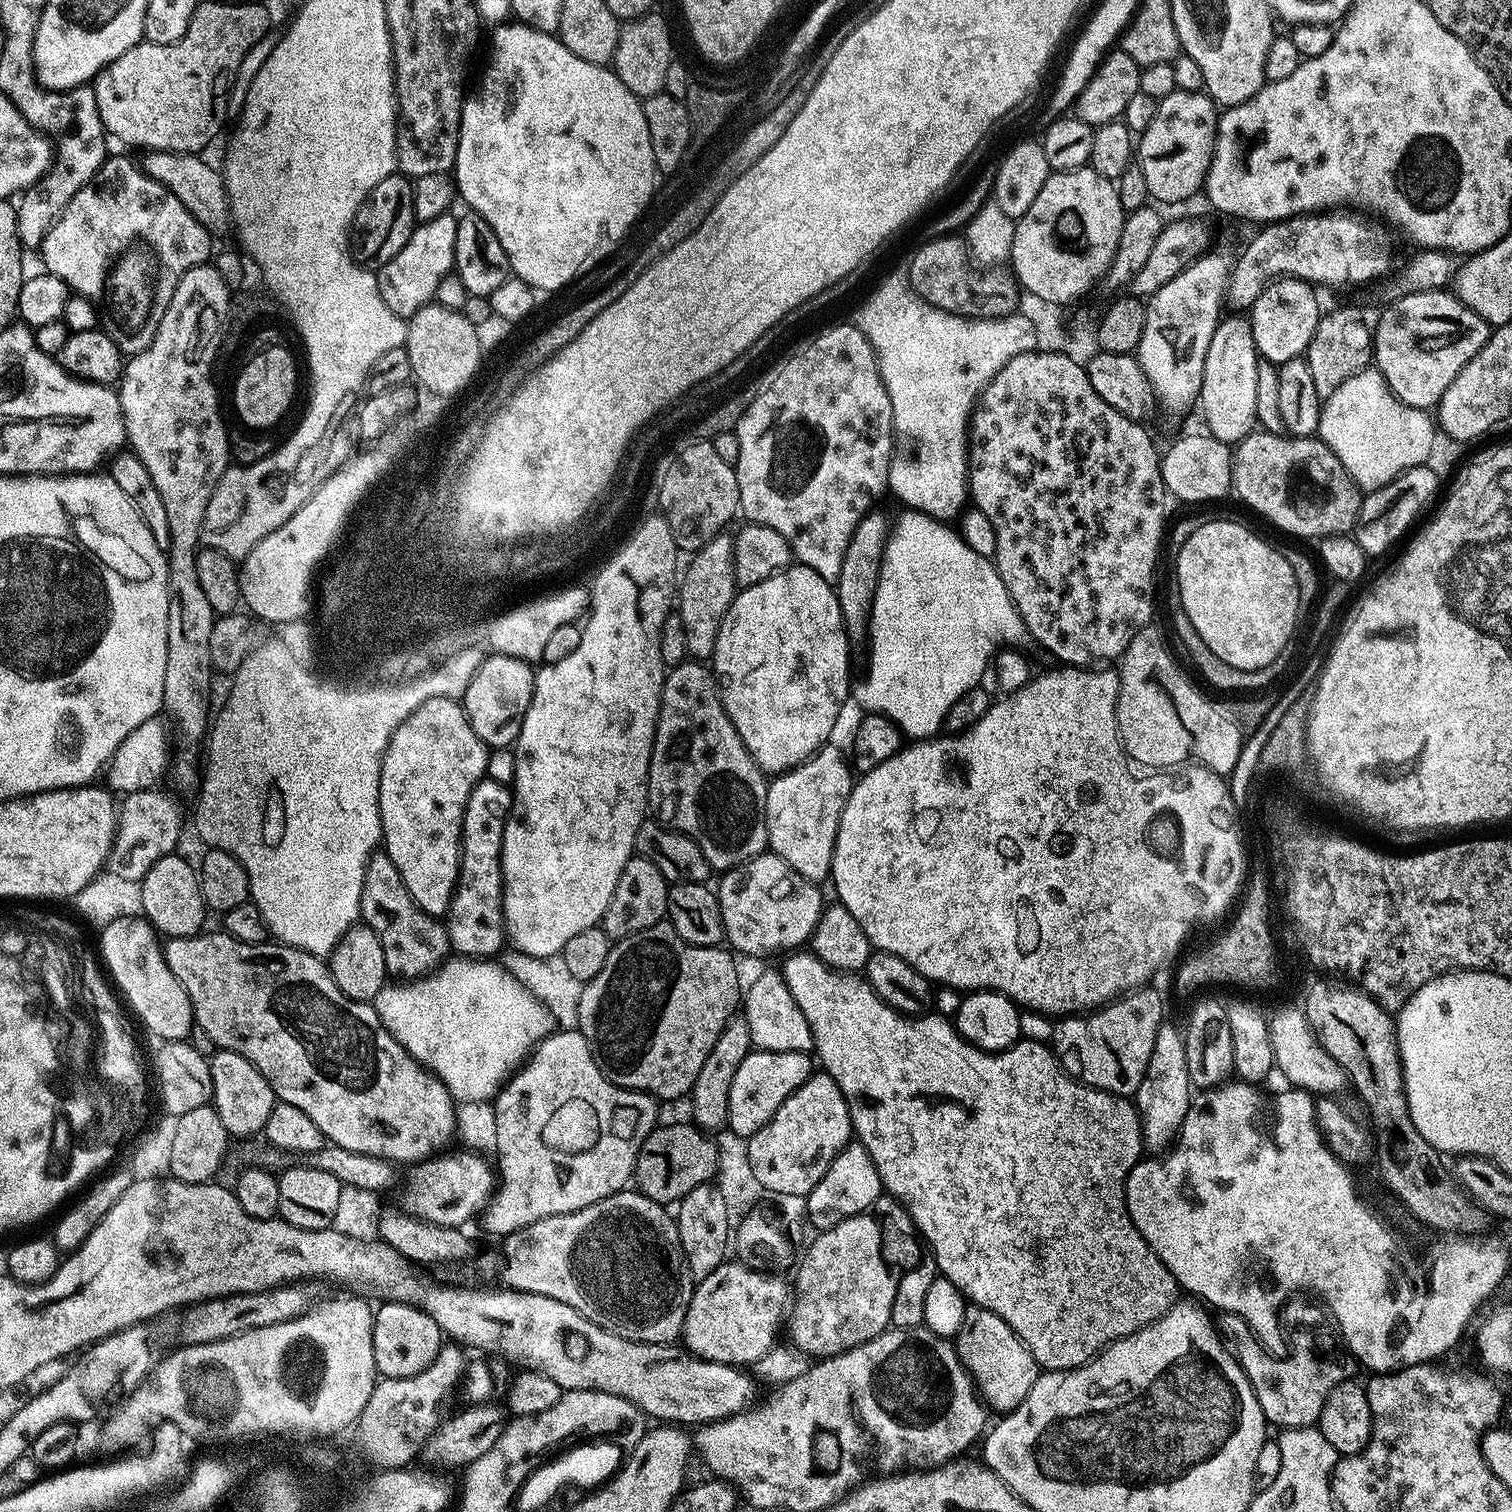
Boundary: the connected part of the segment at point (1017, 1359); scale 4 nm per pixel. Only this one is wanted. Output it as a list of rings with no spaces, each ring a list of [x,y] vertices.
[[[965,1307],[964,1321],[954,1337],[956,1357],[971,1376],[973,1385],[983,1403],[998,1414],[1009,1414],[1030,1394],[1030,1386],[1042,1371],[1035,1358],[1005,1320],[985,1308]]]

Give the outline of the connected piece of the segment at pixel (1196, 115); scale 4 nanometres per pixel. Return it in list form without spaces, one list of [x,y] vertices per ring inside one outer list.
[[[1177,90],[1163,97],[1156,105],[1154,122],[1139,133],[1138,163],[1151,199],[1164,204],[1188,200],[1205,187],[1212,156],[1216,153],[1218,135],[1218,104],[1207,91]]]

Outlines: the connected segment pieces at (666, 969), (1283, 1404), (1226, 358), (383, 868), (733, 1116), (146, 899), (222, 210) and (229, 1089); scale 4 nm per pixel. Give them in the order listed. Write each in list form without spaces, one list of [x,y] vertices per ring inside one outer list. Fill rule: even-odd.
[[[661,922],[646,930],[638,930],[638,934],[619,937],[609,947],[608,957],[602,970],[598,970],[596,977],[583,985],[578,1009],[578,1021],[580,1020],[578,1028],[579,1031],[583,1032],[586,1042],[590,1046],[596,1065],[599,1066],[602,1074],[610,1083],[618,1085],[619,1088],[630,1088],[634,1092],[646,1092],[660,1102],[676,1100],[679,1096],[687,1097],[691,1093],[710,1050],[714,1050],[718,1038],[724,1033],[724,1028],[728,1025],[728,1021],[737,1015],[738,1005],[742,1000],[742,984],[740,988],[740,976],[736,973],[735,962],[732,961],[733,953],[731,951],[728,951],[729,953],[723,952],[722,949],[723,947],[720,946],[702,948],[698,944],[688,944],[674,930],[671,922]]]
[[[1228,1314],[1223,1318],[1223,1333],[1226,1336],[1228,1334],[1227,1339],[1234,1349],[1234,1355],[1248,1375],[1254,1394],[1264,1411],[1265,1421],[1269,1425],[1280,1424],[1281,1429],[1313,1427],[1319,1421],[1320,1408],[1329,1390],[1346,1379],[1343,1366],[1331,1364],[1328,1358],[1316,1354],[1292,1354],[1288,1356],[1289,1360],[1283,1360],[1286,1359],[1283,1355],[1264,1349],[1259,1337],[1241,1316]]]
[[[1240,314],[1221,319],[1210,338],[1206,362],[1202,370],[1202,386],[1198,408],[1204,411],[1207,431],[1217,440],[1232,446],[1257,427],[1256,419],[1256,362],[1258,353],[1252,337],[1252,325]]]
[[[383,850],[373,851],[364,867],[360,916],[363,923],[372,928],[374,934],[378,934],[386,966],[393,977],[420,978],[449,955],[450,941],[445,925],[414,902],[410,890],[406,890],[406,882],[402,882],[402,874],[398,874],[394,862],[390,862],[388,853]]]
[[[749,1051],[732,1079],[727,1127],[735,1136],[753,1136],[782,1106],[782,1102],[786,1102],[808,1081],[813,1072],[814,1060],[807,1052]]]
[[[173,854],[162,857],[144,875],[140,884],[143,915],[147,917],[157,933],[168,938],[192,938],[205,927],[204,912],[206,905],[204,895],[200,892],[200,878],[195,867],[192,868],[180,857]]]
[[[149,151],[142,163],[142,171],[149,180],[156,180],[164,188],[170,189],[174,198],[186,206],[188,213],[209,233],[216,234],[220,222],[229,215],[227,192],[224,188],[223,175],[206,164],[195,153]]]
[[[223,1050],[211,1057],[212,1069],[212,1100],[218,1118],[222,1118],[222,1126],[228,1131],[229,1137],[252,1136],[263,1133],[266,1122],[270,1118],[270,1110],[278,1102],[266,1078],[251,1062],[242,1058],[237,1052]]]

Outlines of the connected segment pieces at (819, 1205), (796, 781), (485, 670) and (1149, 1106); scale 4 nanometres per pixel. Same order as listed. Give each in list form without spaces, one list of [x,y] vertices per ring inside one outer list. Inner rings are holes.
[[[849,1142],[829,1159],[826,1174],[822,1174],[818,1186],[808,1193],[807,1223],[811,1227],[813,1224],[816,1230],[832,1228],[846,1218],[867,1213],[879,1196],[882,1196],[882,1185],[870,1154],[858,1142]]]
[[[825,746],[798,767],[768,784],[764,817],[771,855],[782,858],[802,878],[827,881],[832,870],[840,815],[852,792],[853,769],[833,746]]]
[[[499,654],[489,655],[482,661],[464,692],[462,703],[472,729],[483,744],[489,749],[515,745],[535,689],[536,672],[529,661]]]
[[[1171,1022],[1161,1024],[1154,1038],[1154,1050],[1146,1066],[1140,1088],[1134,1097],[1137,1112],[1140,1113],[1140,1130],[1145,1149],[1160,1152],[1177,1139],[1182,1122],[1188,1113],[1190,1083],[1186,1066],[1186,1050],[1181,1029]]]

